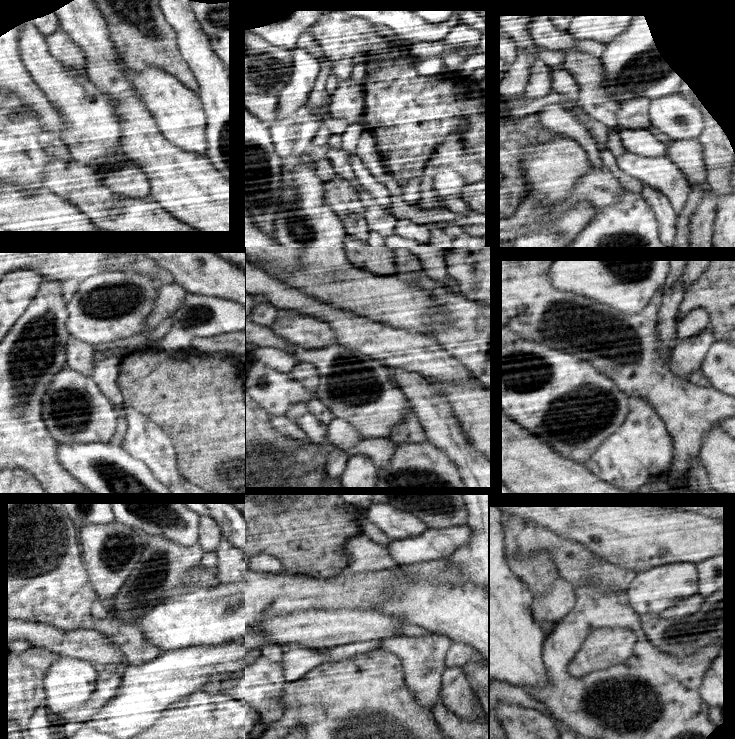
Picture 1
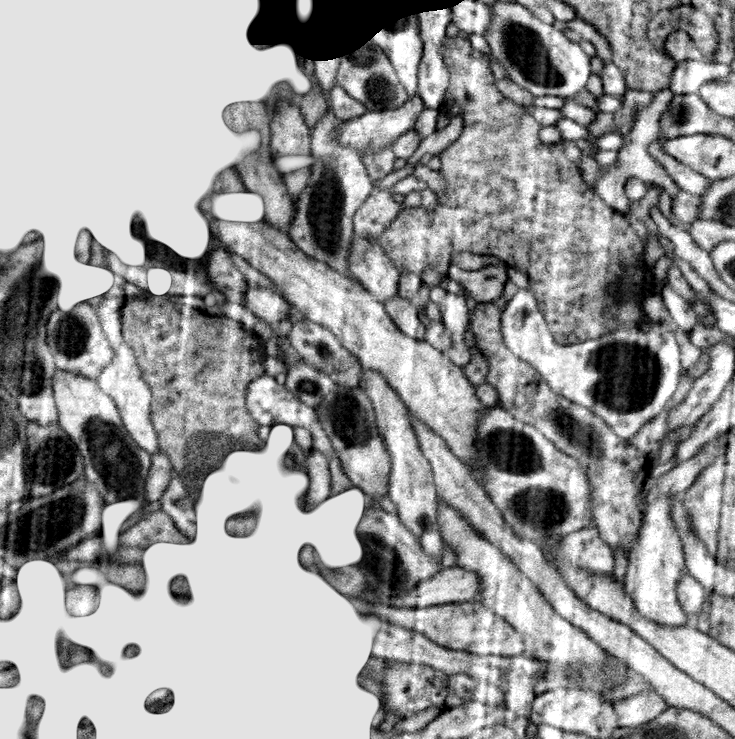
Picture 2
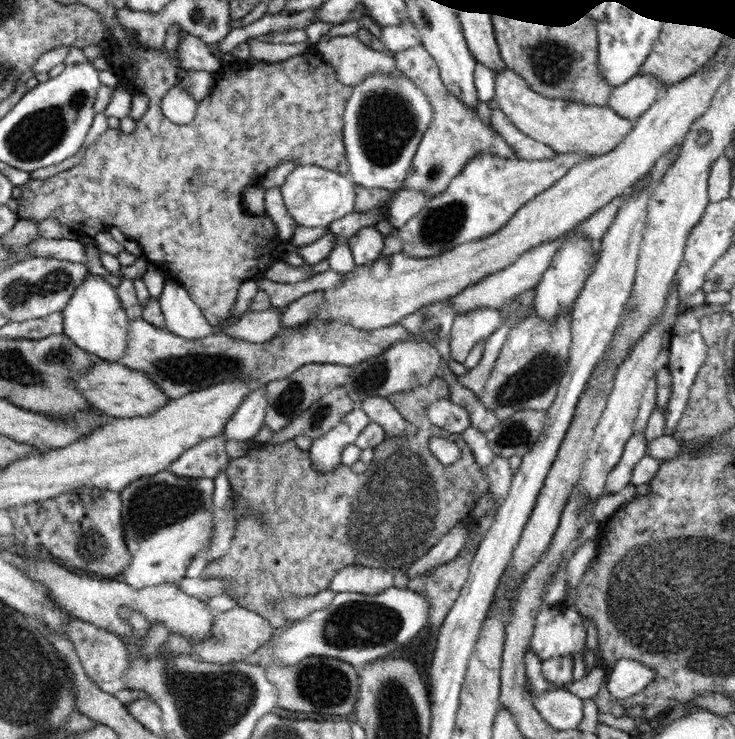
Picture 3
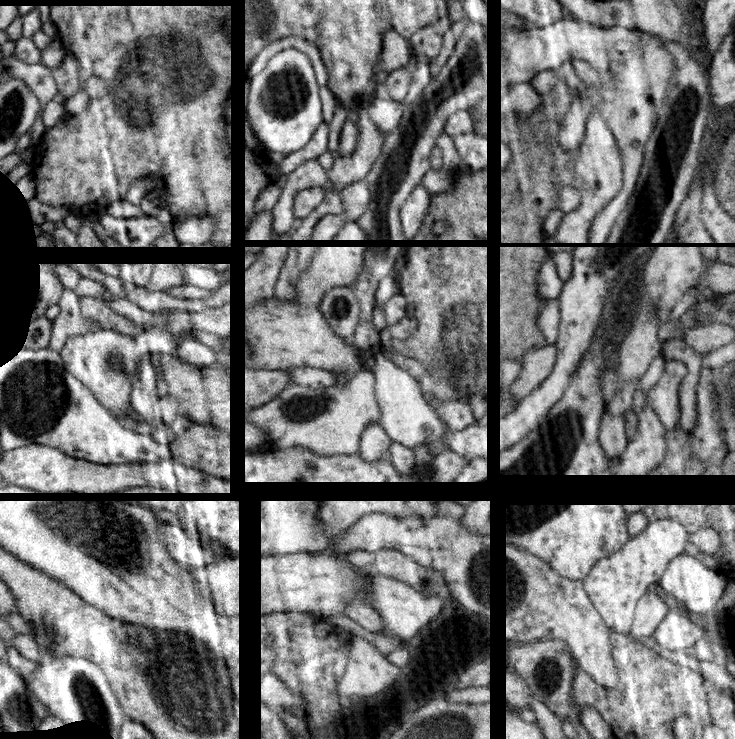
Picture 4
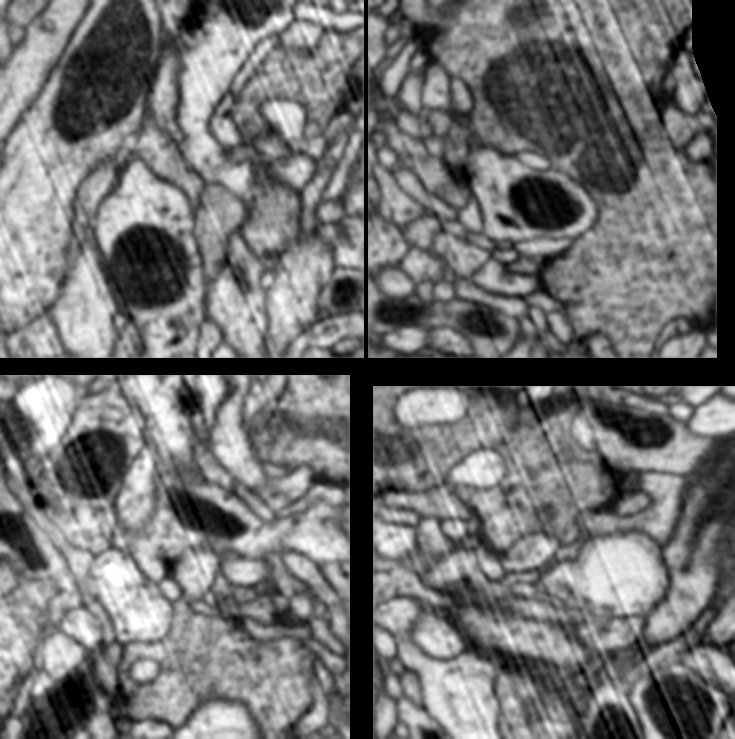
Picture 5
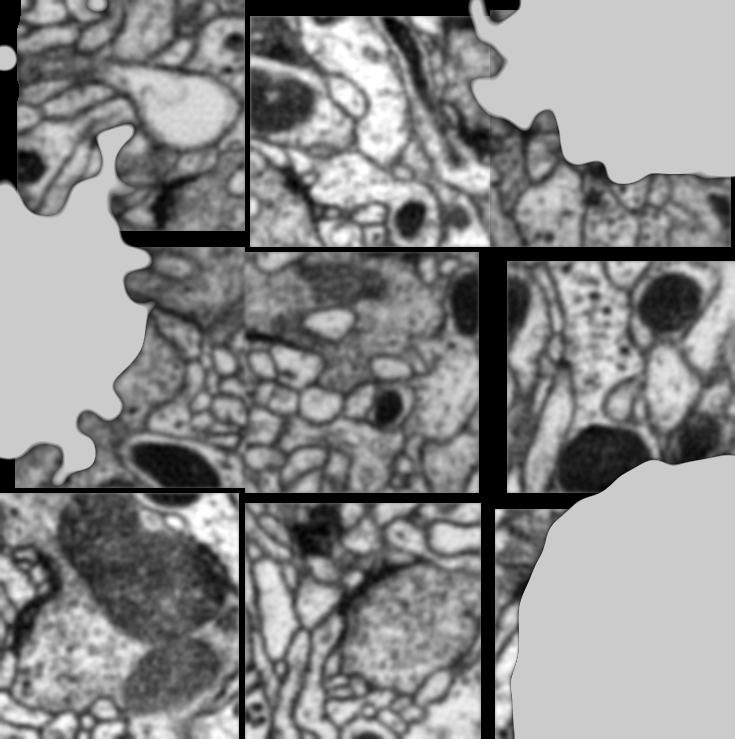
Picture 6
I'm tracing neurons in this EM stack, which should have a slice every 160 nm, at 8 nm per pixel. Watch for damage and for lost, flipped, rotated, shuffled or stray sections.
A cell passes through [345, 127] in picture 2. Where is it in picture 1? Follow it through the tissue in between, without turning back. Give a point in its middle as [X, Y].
[306, 67]

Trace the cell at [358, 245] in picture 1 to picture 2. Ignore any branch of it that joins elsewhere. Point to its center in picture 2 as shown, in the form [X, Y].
[401, 312]

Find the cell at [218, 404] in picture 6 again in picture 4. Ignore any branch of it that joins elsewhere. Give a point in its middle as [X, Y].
[351, 168]

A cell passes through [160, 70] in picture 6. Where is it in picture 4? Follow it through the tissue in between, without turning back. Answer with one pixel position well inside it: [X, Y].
[635, 69]

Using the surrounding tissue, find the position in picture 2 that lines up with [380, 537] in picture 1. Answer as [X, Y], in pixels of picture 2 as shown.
[311, 564]

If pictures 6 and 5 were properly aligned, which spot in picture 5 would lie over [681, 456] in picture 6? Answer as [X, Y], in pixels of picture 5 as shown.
[78, 294]

